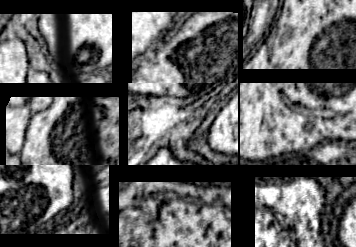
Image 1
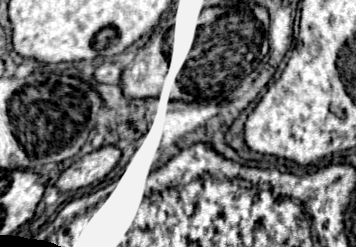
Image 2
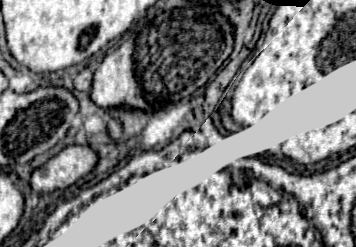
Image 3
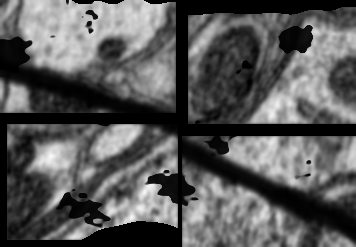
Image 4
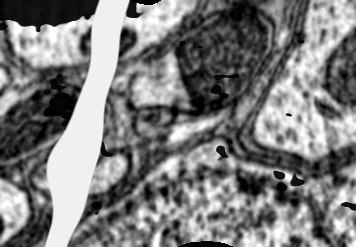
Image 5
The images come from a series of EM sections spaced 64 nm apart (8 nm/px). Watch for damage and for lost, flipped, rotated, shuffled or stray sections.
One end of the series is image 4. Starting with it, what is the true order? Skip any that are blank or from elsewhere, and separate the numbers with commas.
4, 1, 2, 5, 3

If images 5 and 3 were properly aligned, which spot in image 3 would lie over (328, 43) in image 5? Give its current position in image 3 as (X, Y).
(316, 26)

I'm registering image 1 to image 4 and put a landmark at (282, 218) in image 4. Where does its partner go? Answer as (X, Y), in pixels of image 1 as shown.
(272, 246)

